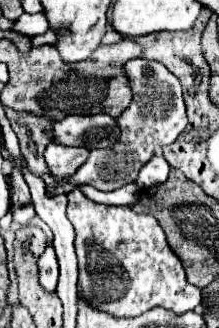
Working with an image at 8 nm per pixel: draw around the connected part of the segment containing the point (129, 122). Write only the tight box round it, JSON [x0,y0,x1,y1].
[46,58,187,197]

